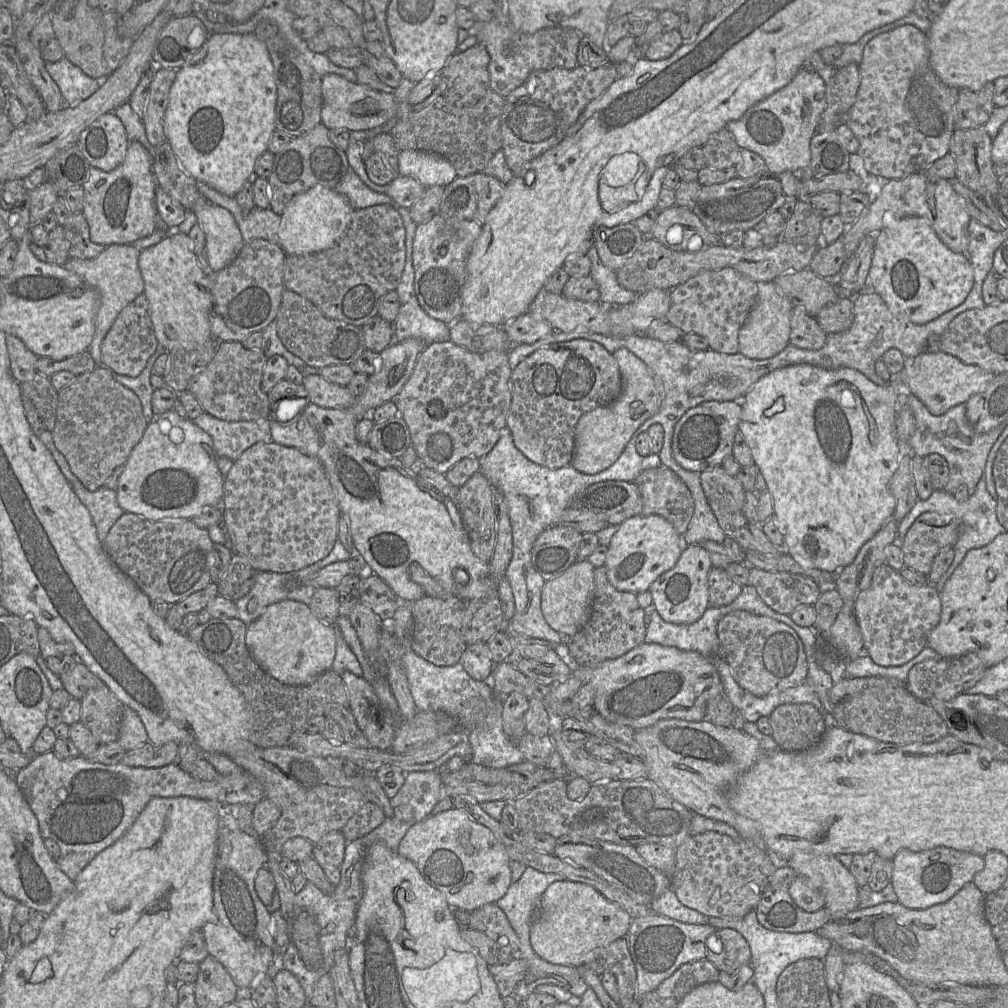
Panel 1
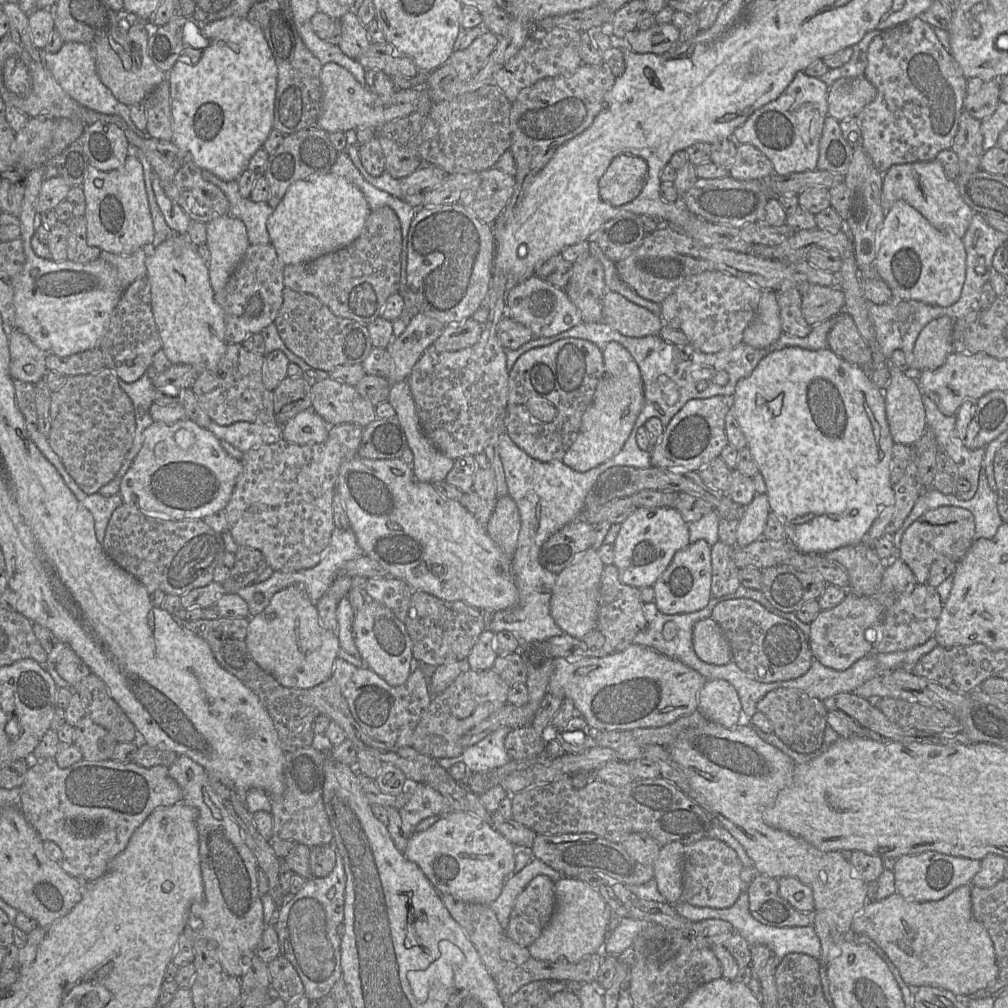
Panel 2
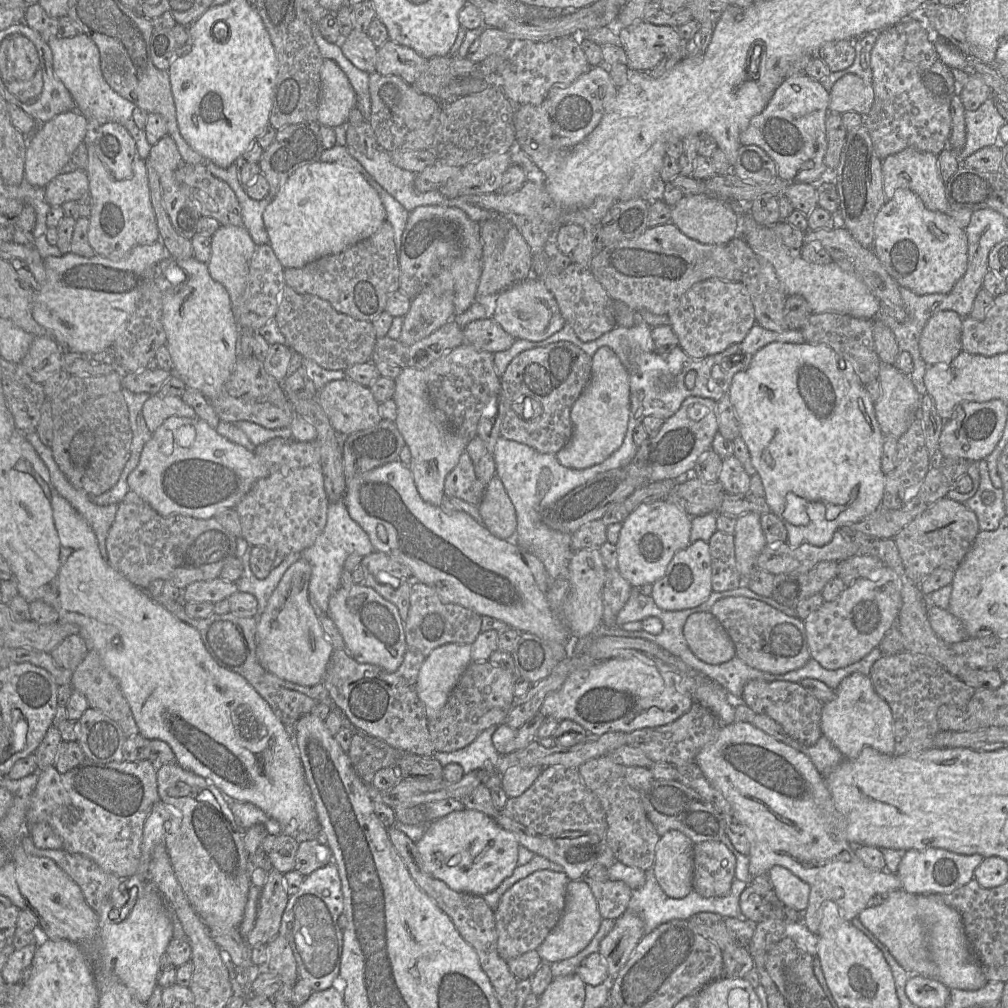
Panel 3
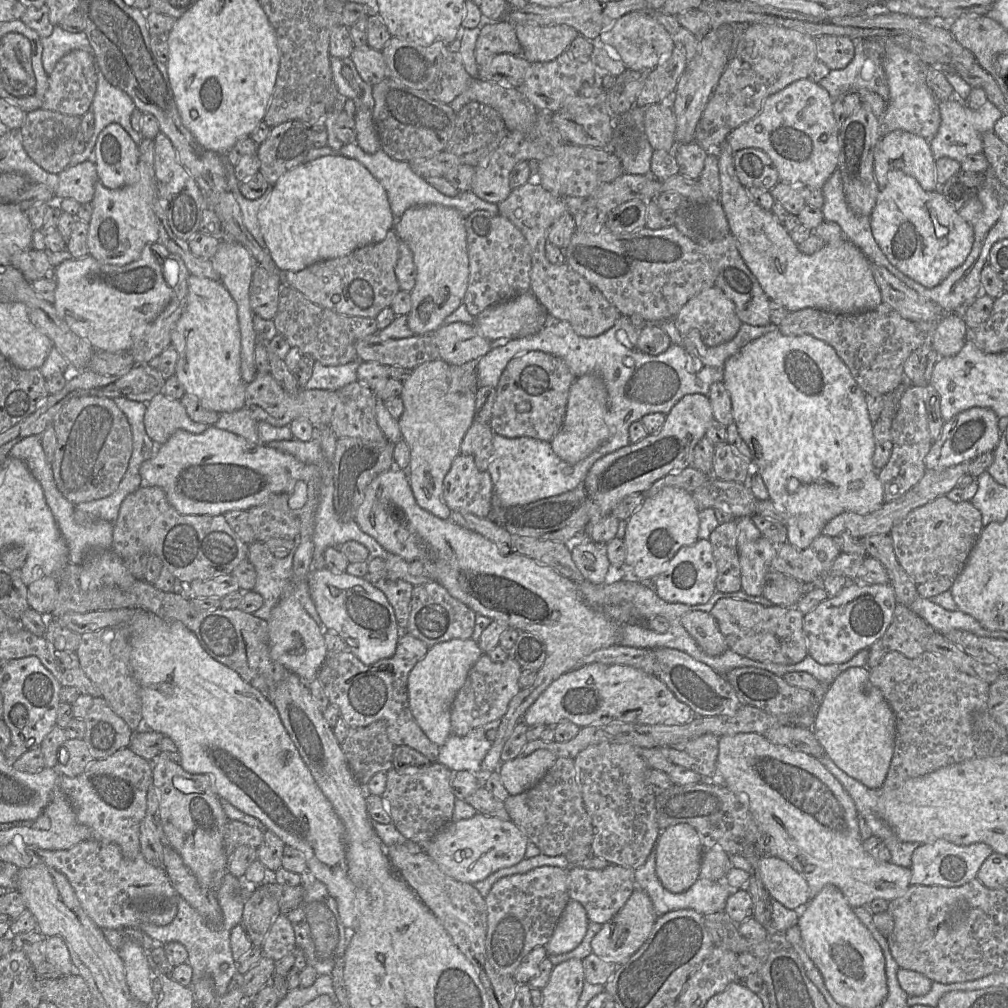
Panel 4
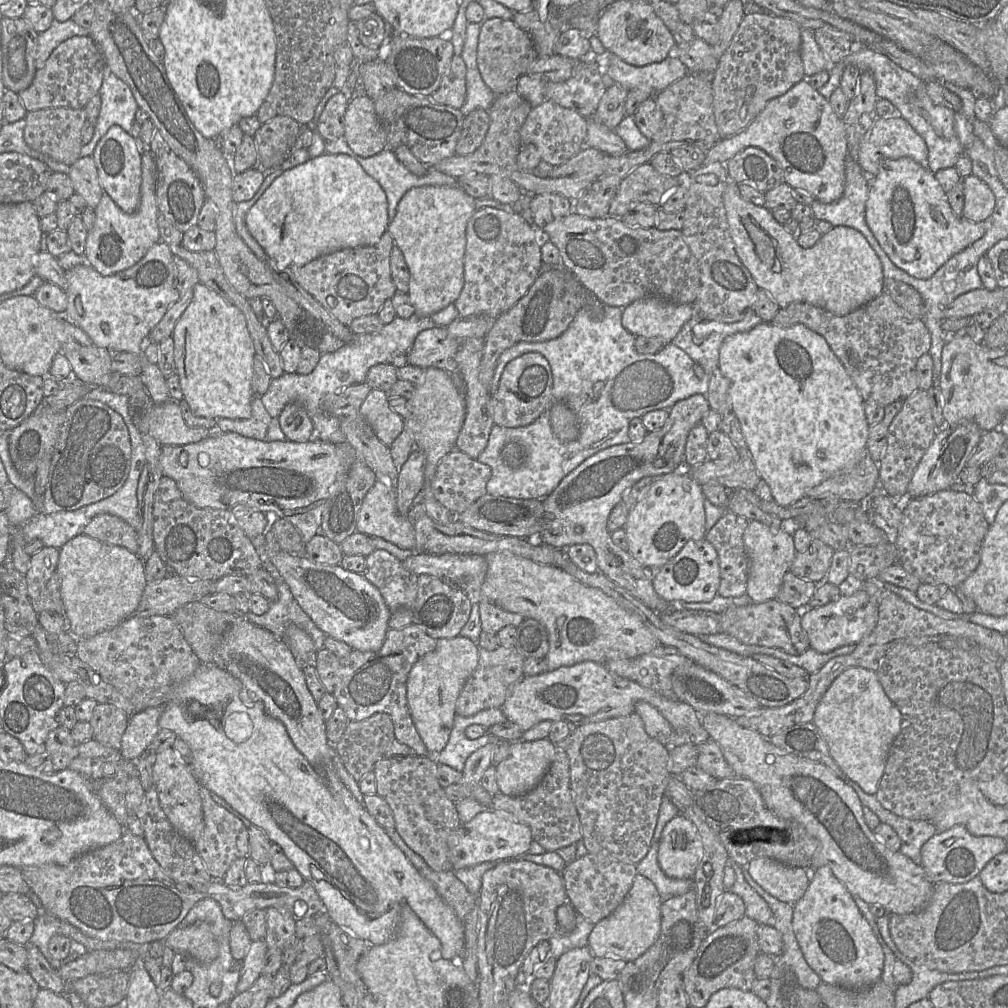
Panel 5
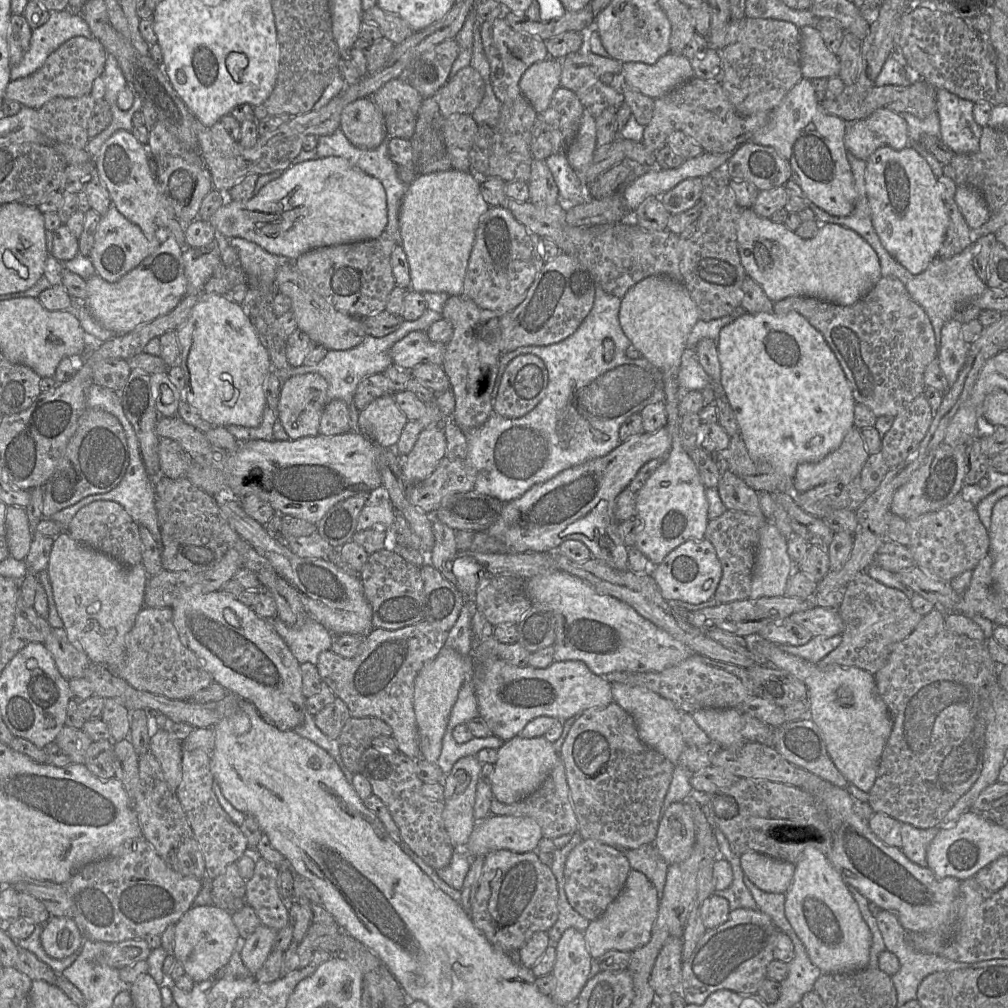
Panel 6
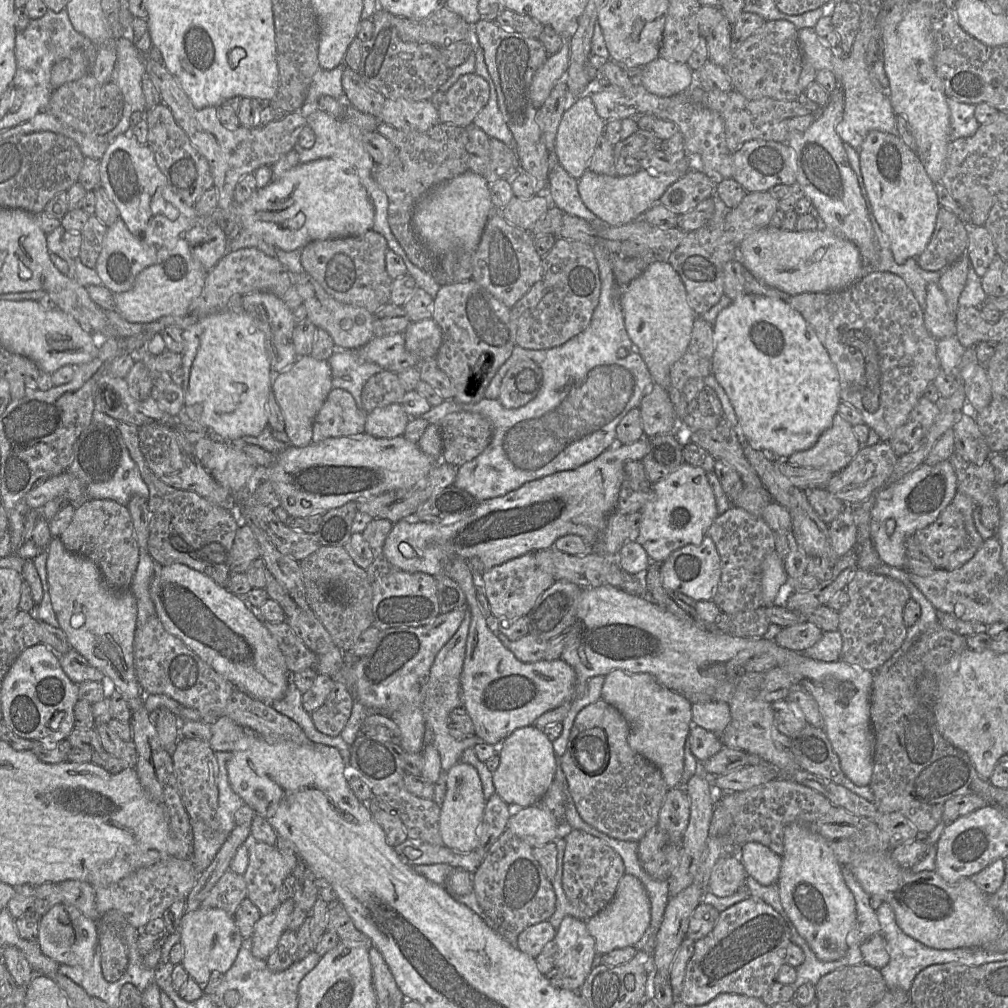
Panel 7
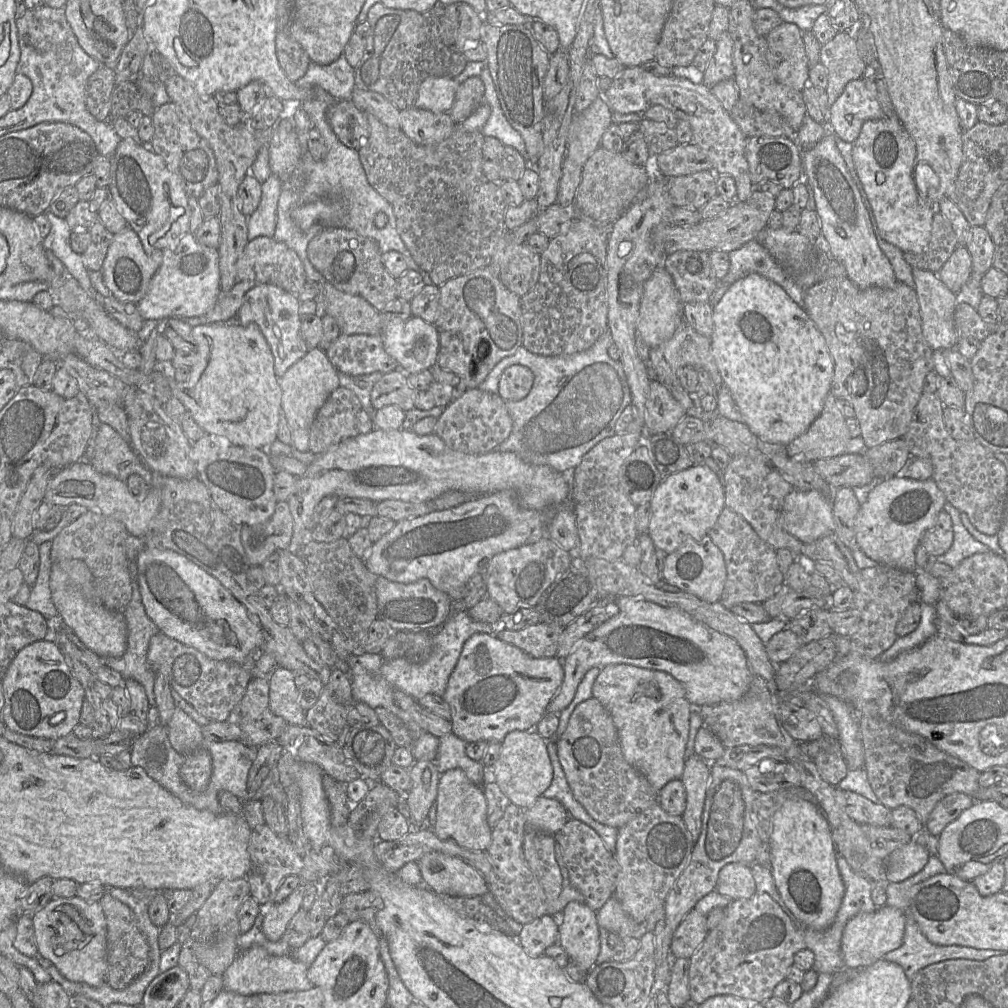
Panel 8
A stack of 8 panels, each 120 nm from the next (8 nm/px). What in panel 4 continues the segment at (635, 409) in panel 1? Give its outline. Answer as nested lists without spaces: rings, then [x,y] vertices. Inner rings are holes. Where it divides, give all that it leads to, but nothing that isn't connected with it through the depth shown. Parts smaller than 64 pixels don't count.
[[[595,374],[578,377],[571,385],[563,426],[551,442],[555,454],[569,464],[575,464],[587,458],[609,437],[609,428],[605,422],[608,393],[603,379]]]

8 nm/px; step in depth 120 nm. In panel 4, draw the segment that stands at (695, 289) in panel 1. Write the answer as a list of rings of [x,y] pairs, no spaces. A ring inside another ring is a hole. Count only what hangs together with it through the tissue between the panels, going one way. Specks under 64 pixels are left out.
[[[715,285],[691,298],[676,315],[674,322],[683,339],[691,329],[697,329],[703,343],[708,347],[731,341],[742,325],[742,321],[736,314],[734,303]]]

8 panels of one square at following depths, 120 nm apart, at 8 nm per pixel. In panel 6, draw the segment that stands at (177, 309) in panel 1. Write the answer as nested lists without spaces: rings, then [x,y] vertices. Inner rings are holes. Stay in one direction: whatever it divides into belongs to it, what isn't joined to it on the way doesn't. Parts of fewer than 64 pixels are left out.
[[[202,294],[199,301],[193,306],[187,320],[176,332],[180,344],[180,360],[176,365],[181,367],[185,380],[181,400],[186,400],[186,402],[198,411],[198,414],[203,420],[209,422],[213,426],[227,427],[229,425],[238,425],[249,428],[259,426],[262,421],[264,408],[266,407],[263,384],[267,373],[272,369],[272,365],[268,352],[261,344],[247,310],[243,306],[240,306],[240,304],[232,301],[227,295]]]

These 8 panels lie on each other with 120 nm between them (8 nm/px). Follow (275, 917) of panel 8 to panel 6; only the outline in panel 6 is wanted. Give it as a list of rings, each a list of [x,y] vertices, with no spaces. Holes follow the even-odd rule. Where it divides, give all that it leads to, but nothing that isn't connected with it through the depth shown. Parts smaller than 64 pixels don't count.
[[[261,923],[254,933],[246,939],[241,957],[252,974],[256,974],[267,960],[274,948],[277,933],[278,931]]]

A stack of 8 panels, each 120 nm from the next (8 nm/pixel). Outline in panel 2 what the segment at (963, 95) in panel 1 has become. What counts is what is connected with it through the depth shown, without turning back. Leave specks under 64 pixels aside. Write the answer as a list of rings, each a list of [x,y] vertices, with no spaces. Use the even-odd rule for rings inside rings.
[[[977,77],[967,79],[964,110],[982,121],[995,112],[1000,103],[999,93],[998,80],[984,81]]]

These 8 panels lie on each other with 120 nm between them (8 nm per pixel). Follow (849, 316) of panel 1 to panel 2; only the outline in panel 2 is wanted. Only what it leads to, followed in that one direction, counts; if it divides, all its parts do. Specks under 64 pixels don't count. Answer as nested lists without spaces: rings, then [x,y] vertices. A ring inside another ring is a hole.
[[[803,281],[798,286],[798,290],[802,295],[802,314],[811,328],[839,314],[845,302],[843,292],[830,287],[810,284]]]

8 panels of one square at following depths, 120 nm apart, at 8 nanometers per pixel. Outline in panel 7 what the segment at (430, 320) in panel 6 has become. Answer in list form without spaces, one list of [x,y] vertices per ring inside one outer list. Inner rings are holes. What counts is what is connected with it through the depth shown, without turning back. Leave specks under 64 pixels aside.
[[[336,350],[327,359],[332,371],[332,388],[349,392],[356,406],[362,408],[361,393],[367,380],[383,371],[382,367],[358,357],[356,350]]]

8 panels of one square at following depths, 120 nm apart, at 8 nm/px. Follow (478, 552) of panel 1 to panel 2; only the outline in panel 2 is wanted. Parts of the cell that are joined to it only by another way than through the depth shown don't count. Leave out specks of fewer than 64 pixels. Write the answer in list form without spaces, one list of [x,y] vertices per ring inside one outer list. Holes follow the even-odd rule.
[[[484,453],[473,457],[475,460],[473,484],[468,493],[463,493],[459,503],[473,515],[481,527],[485,528],[498,499],[494,474]]]

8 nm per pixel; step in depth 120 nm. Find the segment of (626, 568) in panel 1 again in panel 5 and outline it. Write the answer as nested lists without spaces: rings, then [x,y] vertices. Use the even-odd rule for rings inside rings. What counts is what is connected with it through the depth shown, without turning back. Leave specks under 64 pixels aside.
[[[686,462],[672,473],[661,475],[629,510],[624,525],[628,551],[642,567],[660,568],[674,557],[689,540],[705,539],[705,496],[701,485],[688,474]]]

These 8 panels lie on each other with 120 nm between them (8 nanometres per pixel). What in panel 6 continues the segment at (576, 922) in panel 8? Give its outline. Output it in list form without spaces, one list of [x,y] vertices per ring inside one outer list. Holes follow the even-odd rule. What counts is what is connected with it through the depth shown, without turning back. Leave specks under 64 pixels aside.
[[[574,928],[566,929],[554,947],[555,987],[550,997],[560,1006],[569,1006],[576,1002],[588,982],[593,958],[583,932]]]

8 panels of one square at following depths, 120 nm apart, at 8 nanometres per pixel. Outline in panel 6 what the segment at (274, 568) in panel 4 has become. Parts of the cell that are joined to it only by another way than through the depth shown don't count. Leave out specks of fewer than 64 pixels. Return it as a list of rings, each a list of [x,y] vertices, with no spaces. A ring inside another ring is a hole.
[[[278,616],[268,619],[299,664],[317,664],[321,652],[330,650],[333,634],[311,617],[299,628],[287,626]]]

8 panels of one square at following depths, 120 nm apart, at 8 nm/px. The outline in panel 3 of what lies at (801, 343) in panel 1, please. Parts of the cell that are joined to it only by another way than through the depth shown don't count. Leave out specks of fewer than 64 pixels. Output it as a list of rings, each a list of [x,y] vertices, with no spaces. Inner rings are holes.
[[[740,235],[727,243],[727,247],[742,271],[741,283],[746,287],[753,303],[756,324],[775,332],[789,330],[784,318],[784,306],[788,296],[777,278],[773,266],[756,255]]]

